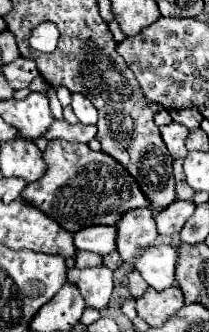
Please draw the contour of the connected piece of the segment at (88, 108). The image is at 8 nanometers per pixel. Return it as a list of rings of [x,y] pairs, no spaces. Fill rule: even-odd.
[[[72,94],[72,104],[70,106],[72,106],[74,114],[78,116],[78,120],[82,124],[96,124],[98,112],[96,112],[94,104],[88,98],[84,98],[82,94]]]

